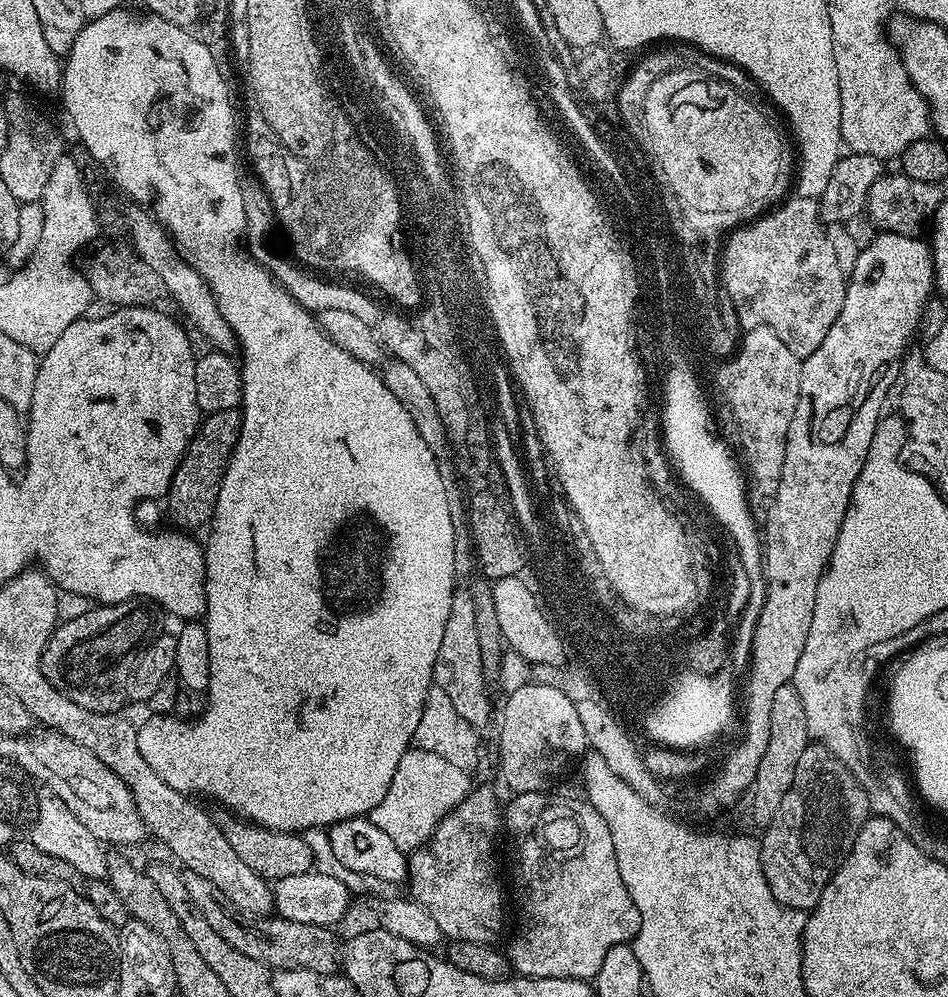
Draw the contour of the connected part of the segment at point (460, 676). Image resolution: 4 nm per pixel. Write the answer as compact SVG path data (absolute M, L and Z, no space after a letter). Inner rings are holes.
M457 587L452 593L450 614L442 630L442 646L438 646L438 658L432 671L435 687L446 690L446 698L458 710L459 716L473 728L480 730L492 716L492 700L488 697L488 688L484 667L482 666L482 646L478 646L478 622L474 618L474 598L467 587Z

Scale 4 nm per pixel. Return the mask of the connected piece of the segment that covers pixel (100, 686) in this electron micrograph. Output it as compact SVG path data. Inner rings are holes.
M132 600L92 606L89 612L57 624L40 656L44 677L70 702L86 710L119 713L126 704L126 678L132 669L128 657L141 647L148 632L148 612L143 606ZM123 656L128 657L120 660Z

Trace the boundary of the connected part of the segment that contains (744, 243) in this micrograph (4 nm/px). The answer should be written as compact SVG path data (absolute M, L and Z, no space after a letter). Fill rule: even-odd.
M797 195L791 199L785 199L767 214L737 227L723 241L719 275L722 277L723 291L728 291L728 300L740 319L741 329L767 326L778 334L778 338L782 338L782 342L786 342L786 346L790 346L794 355L803 358L814 354L814 350L822 346L822 338L826 338L838 314L842 314L842 302L846 298L846 274L838 266L834 246L830 246L826 225L820 218L819 203Z

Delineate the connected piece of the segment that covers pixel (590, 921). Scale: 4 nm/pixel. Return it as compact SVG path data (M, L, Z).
M547 791L543 792L518 792L511 798L512 801L505 803L502 808L502 828L508 836L512 839L512 884L516 887L516 900L520 903L520 925L516 928L516 937L509 942L508 948L506 947L506 955L511 964L519 975L533 976L534 978L574 978L575 980L591 981L598 974L598 970L602 970L602 961L606 959L606 953L614 950L614 946L619 944L626 944L635 941L638 930L640 929L640 915L638 914L638 906L634 906L634 898L630 898L630 890L626 890L626 882L622 882L622 878L618 874L618 858L614 854L614 838L610 838L610 826L606 826L606 822L602 818L602 814L598 814L598 810L594 810L591 804L580 800L567 800L564 796L548 796Z

